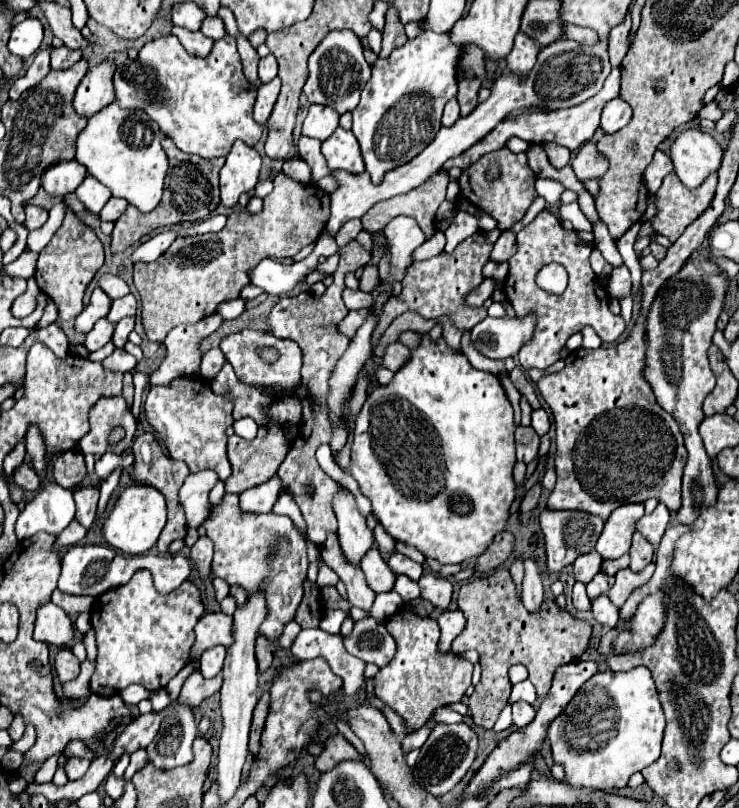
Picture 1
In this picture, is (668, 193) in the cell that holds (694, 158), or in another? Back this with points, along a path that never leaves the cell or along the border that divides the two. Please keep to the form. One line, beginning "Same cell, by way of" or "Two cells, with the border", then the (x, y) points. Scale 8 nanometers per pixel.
Two cells, with the border (675, 172), (688, 189), (697, 189), (710, 175), (717, 174)

